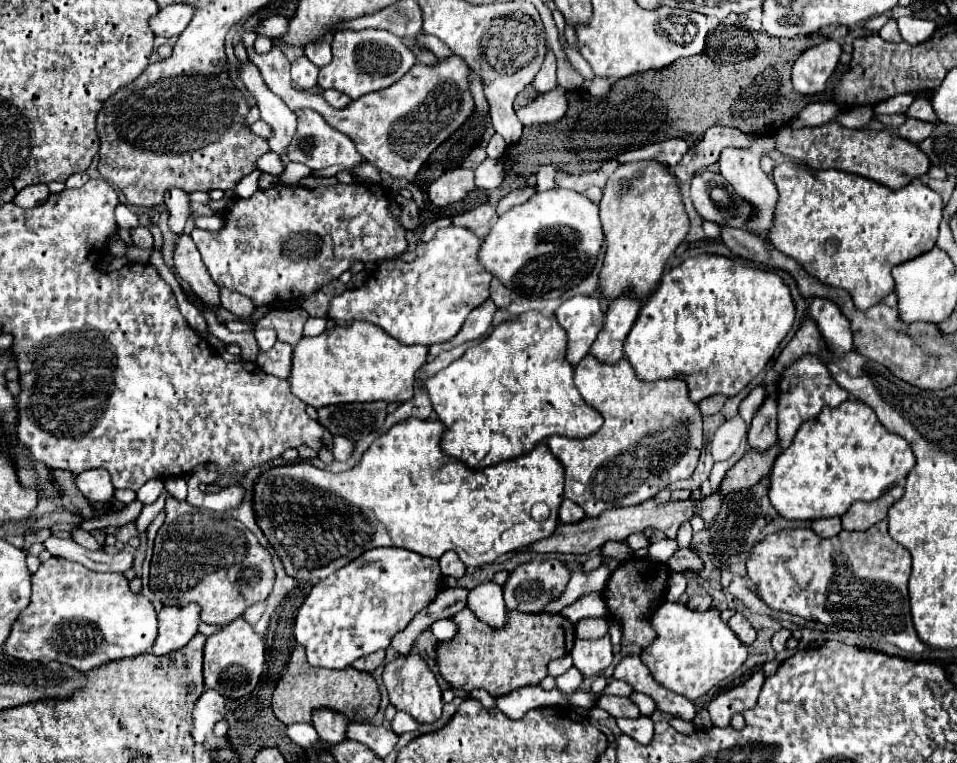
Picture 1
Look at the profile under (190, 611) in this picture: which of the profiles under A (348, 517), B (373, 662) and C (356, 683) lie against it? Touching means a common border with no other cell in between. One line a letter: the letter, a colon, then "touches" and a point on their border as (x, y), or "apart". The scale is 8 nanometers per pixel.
A: apart
B: apart
C: apart

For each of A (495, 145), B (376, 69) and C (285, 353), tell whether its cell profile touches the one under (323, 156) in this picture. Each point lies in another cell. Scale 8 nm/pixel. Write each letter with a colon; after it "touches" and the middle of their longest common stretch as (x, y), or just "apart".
A: apart
B: apart
C: apart

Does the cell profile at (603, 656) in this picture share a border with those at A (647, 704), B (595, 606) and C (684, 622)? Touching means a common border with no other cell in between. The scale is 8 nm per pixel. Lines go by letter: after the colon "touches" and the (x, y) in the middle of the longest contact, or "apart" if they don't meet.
A: apart
B: apart
C: apart

